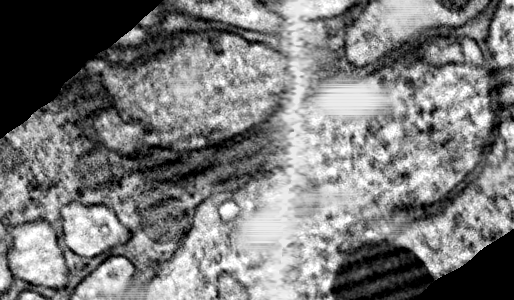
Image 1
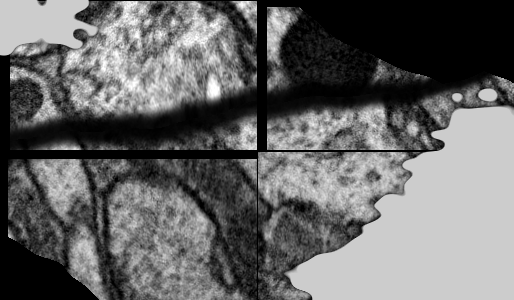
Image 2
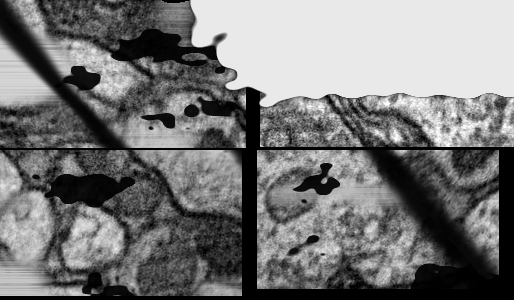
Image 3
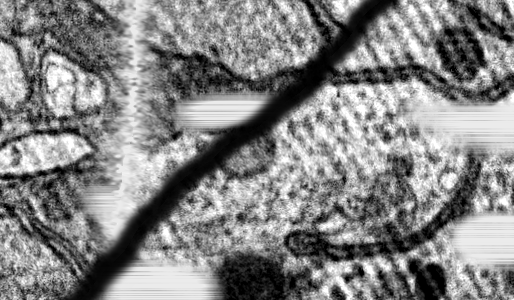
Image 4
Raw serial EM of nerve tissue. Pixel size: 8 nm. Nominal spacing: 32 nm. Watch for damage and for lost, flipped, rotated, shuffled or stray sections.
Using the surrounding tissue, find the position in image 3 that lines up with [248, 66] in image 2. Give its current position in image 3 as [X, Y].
[344, 268]

